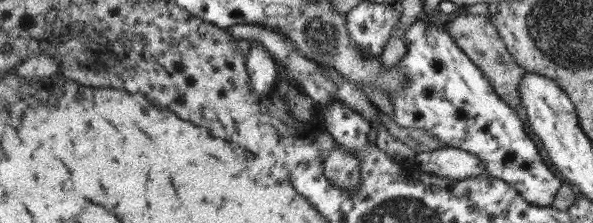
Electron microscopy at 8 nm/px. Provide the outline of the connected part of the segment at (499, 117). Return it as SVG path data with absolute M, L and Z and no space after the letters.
M419 18L407 24L403 31L406 52L396 65L403 75L405 82L388 97L393 111L393 123L399 127L423 129L431 137L441 141L441 148L457 148L477 157L483 171L489 177L504 181L530 204L549 207L561 181L543 163L535 143L523 131L523 125L515 111L493 91L486 77L470 61L470 59L453 43L451 36L444 26L444 19L437 22Z

